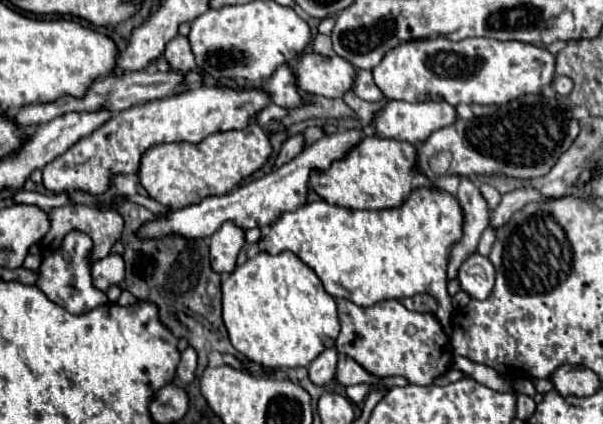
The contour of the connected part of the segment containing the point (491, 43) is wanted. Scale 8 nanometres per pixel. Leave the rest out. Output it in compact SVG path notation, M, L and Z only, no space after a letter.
M445 36L413 40L405 42L391 52L385 54L379 66L373 68L375 84L389 100L405 100L405 102L425 102L425 100L445 100L451 106L459 102L465 104L505 104L521 94L541 94L543 88L551 86L555 78L555 54L547 48L539 48L523 42L501 42L495 38L465 38L453 42Z

